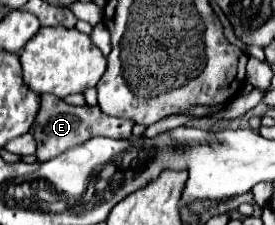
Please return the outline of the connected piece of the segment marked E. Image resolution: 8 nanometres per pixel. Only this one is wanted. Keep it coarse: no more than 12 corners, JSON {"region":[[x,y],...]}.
{"region":[[43,94],[31,134],[41,162],[95,136],[129,138],[131,120]]}

